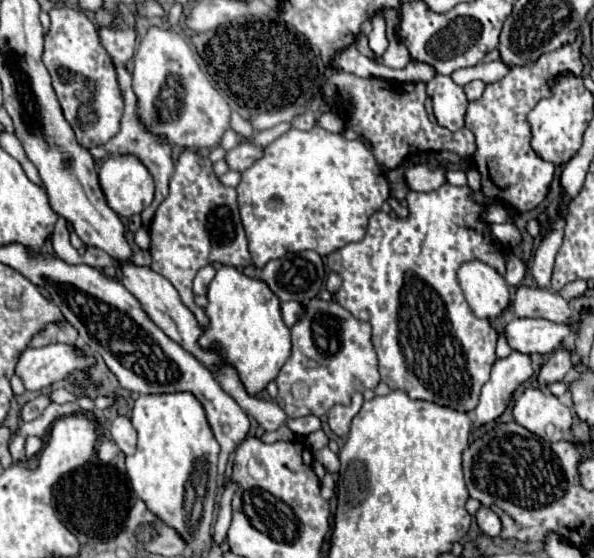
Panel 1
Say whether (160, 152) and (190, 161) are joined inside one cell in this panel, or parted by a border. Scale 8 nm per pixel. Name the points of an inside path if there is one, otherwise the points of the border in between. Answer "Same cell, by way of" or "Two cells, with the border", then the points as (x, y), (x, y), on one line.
Two cells, with the border (149, 227), (158, 206), (168, 197), (170, 180), (175, 170), (174, 158)

